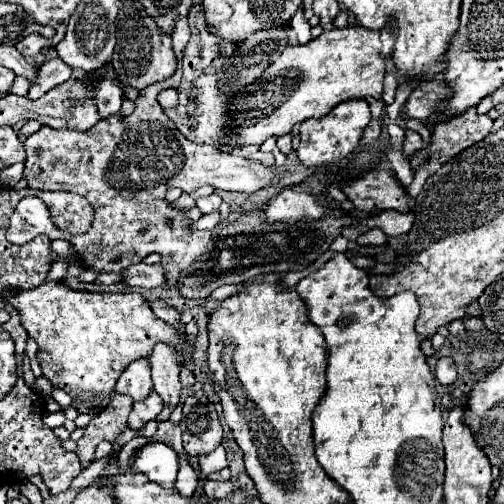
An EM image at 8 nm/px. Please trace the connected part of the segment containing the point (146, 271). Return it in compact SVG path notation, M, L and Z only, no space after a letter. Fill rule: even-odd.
M139 262L131 264L131 268L125 270L121 282L131 288L157 288L165 282L165 272L163 266L149 266L145 262Z

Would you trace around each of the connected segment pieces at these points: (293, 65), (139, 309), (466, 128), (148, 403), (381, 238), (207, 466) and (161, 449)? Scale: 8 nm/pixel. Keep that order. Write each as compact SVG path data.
M347 26L343 30L333 28L323 32L319 38L311 40L305 46L287 46L281 56L269 64L269 68L255 80L255 84L249 84L243 92L235 96L235 108L243 110L241 116L235 118L235 108L229 108L229 120L227 120L227 138L225 144L237 146L261 146L267 138L279 138L289 134L293 124L309 120L309 118L323 118L331 108L345 100L353 98L381 98L383 94L383 76L385 76L385 58L393 52L395 44L395 28L383 28L383 30L367 30L363 26Z
M57 280L57 282L45 282L33 290L23 290L17 294L11 292L9 300L19 310L23 328L39 346L39 364L43 366L43 376L55 388L65 390L73 398L71 406L77 408L81 414L107 408L107 404L111 402L111 394L115 390L115 380L119 380L123 368L127 368L127 364L139 358L149 358L157 342L165 342L171 348L175 348L179 364L193 372L195 366L193 358L183 360L183 342L187 340L187 336L181 334L175 326L159 320L153 314L149 302L137 292L125 292L125 294L75 292Z
M475 106L467 108L467 112L461 112L459 116L453 116L453 118L447 118L445 122L439 122L433 128L433 136L431 136L431 146L433 148L417 152L411 158L413 170L417 170L417 166L423 160L427 160L433 150L439 150L439 154L441 154L439 162L441 164L451 160L453 156L457 156L465 148L481 142L489 134L491 126L493 126L493 120L487 114L479 116Z
M151 392L147 400L133 404L133 410L131 410L129 420L127 420L129 428L131 430L141 430L149 420L153 420L161 412L161 408L163 408L163 404L161 404L159 396L155 396L155 392Z
M371 230L371 232L359 234L359 238L357 238L359 246L381 246L385 242L387 242L387 234L379 232L379 230Z
M217 446L211 454L199 458L199 470L201 470L205 476L209 476L211 472L217 472L217 470L221 470L221 468L225 468L225 466L227 466L227 458L225 458L223 446Z
M153 442L137 452L137 456L133 458L133 468L161 488L173 488L179 472L179 458L167 444Z

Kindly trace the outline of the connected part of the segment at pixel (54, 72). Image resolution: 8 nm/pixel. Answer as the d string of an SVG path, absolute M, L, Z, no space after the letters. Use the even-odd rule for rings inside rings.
M53 58L53 60L43 62L41 72L39 72L37 78L33 80L27 98L29 98L29 100L41 98L47 90L51 90L51 88L55 88L57 84L63 84L65 80L69 80L69 78L71 78L71 72L73 72L73 70L71 70L65 62L61 62L59 58Z

